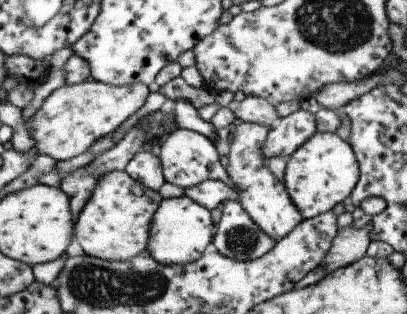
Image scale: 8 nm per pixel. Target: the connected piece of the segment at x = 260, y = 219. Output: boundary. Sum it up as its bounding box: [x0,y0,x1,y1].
[226,122,301,242]

